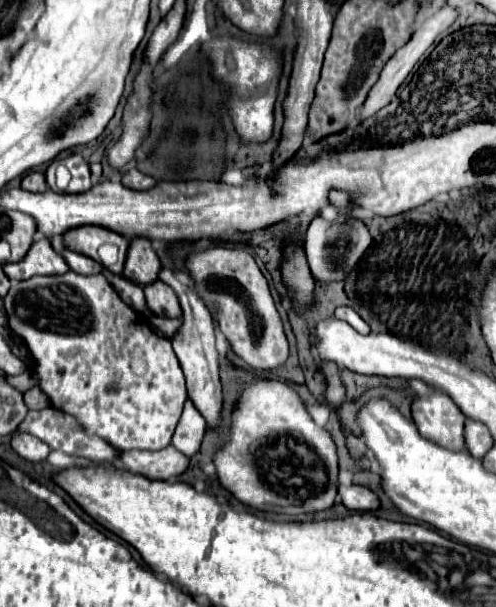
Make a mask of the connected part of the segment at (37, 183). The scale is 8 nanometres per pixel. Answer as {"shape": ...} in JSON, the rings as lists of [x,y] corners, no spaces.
{"shape":[[[29,172],[29,174],[21,180],[21,188],[23,188],[23,190],[29,190],[29,192],[45,192],[45,190],[47,190],[45,174],[41,174],[41,172]]]}

